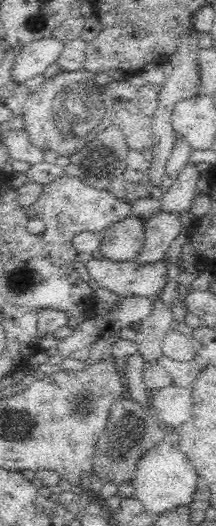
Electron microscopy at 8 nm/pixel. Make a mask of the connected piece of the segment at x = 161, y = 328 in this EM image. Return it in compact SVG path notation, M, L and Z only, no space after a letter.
M156 296L152 299L153 312L141 321L139 333L137 333L136 344L138 345L139 353L142 354L145 362L156 363L156 360L162 356L162 341L166 333L173 326L172 310L170 310Z

